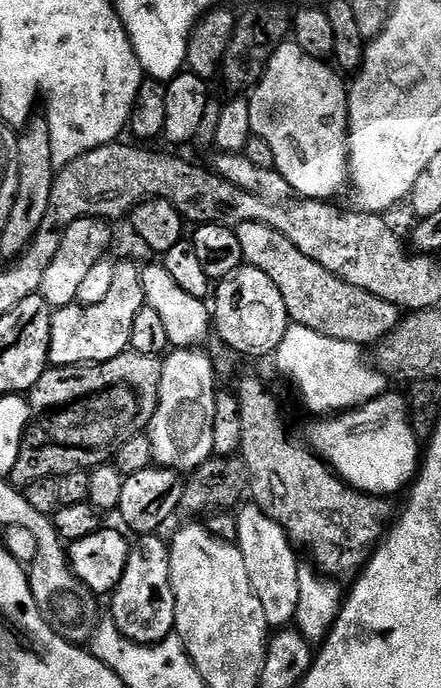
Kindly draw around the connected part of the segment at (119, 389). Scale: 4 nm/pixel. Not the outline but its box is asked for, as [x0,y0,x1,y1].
[18,350,163,480]

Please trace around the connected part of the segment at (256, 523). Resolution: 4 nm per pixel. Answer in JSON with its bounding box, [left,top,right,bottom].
[234,503,301,630]

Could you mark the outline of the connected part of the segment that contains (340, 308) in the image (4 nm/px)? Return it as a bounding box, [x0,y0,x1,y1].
[234,222,402,346]

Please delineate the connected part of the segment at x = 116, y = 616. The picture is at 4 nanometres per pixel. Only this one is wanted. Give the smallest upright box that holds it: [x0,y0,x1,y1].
[110,534,176,644]

